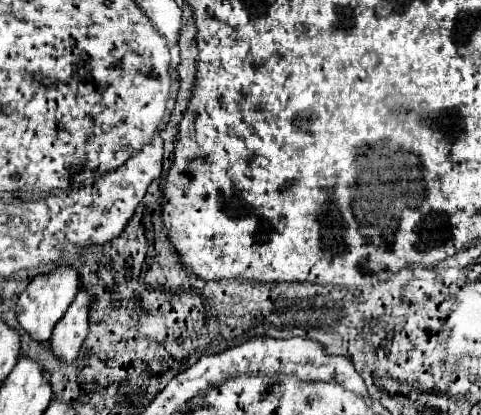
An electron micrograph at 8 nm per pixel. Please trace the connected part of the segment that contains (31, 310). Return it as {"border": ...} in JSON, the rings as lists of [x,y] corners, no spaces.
{"border":[[[59,265],[51,273],[33,277],[33,281],[27,285],[27,289],[19,295],[19,301],[17,301],[17,319],[21,327],[33,339],[39,339],[39,341],[49,339],[53,333],[53,327],[57,325],[57,321],[65,315],[67,307],[71,305],[77,289],[79,289],[79,275],[75,275],[75,269],[69,265]]]}

